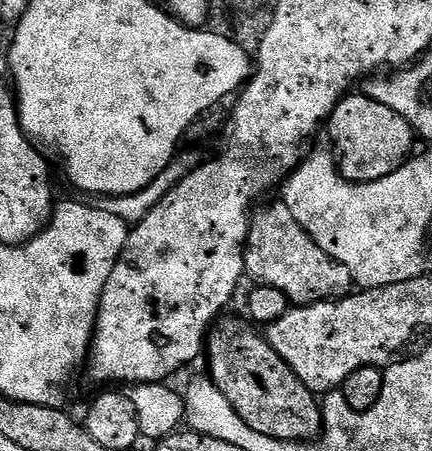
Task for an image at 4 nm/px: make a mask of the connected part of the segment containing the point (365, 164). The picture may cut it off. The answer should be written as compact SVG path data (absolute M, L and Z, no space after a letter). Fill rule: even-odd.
M346 94L337 103L333 113L329 115L327 132L329 128L329 136L333 139L331 151L344 180L351 180L354 184L370 184L373 180L387 178L387 174L391 174L395 170L402 168L406 160L414 155L413 140L415 141L415 133L412 126L402 116L395 114L387 106L375 102L364 94L353 95Z

